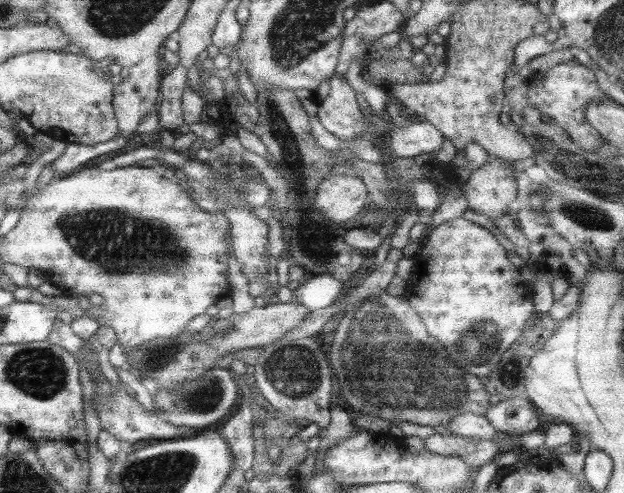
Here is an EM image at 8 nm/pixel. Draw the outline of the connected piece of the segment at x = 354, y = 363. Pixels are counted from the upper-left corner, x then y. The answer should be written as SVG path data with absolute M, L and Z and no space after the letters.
M384 288L346 308L342 316L335 319L332 332L326 339L330 344L326 362L332 374L330 380L333 380L329 408L337 406L347 414L362 414L390 422L395 419L445 432L450 418L468 413L483 416L490 406L490 394L486 392L478 377L460 368L444 347L434 338L430 338L420 318L404 297L390 295Z

